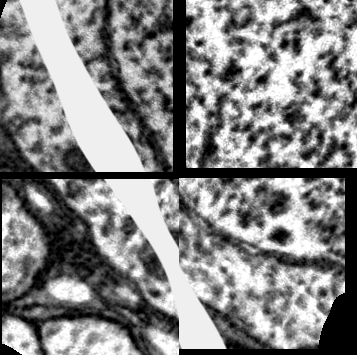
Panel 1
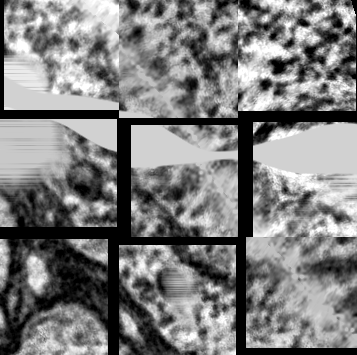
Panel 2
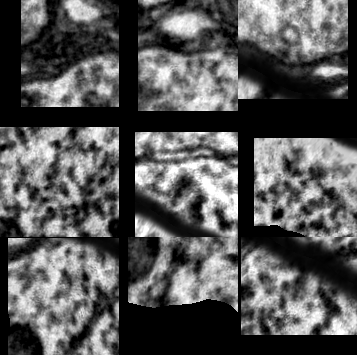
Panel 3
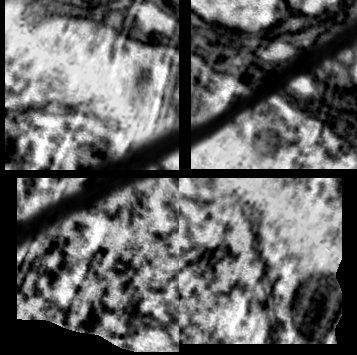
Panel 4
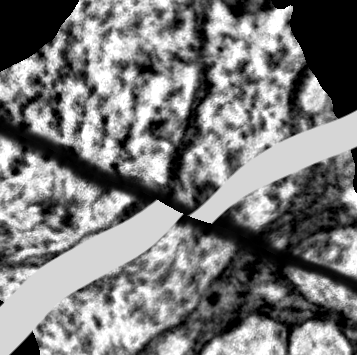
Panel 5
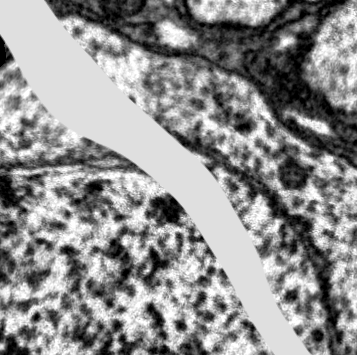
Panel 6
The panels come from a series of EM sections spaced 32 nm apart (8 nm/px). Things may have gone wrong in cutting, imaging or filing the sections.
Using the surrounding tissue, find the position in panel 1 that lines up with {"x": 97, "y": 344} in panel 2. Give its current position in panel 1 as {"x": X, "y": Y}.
{"x": 10, "y": 222}

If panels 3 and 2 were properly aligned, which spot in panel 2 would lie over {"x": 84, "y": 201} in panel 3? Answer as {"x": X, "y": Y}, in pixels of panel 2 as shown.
{"x": 324, "y": 70}

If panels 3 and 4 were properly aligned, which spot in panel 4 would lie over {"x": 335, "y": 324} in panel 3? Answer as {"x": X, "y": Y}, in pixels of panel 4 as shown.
{"x": 156, "y": 244}

